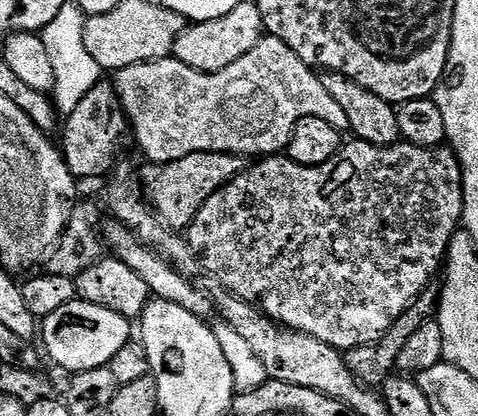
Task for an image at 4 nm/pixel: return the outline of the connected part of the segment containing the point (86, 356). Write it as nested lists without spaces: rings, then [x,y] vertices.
[[[77,300],[43,319],[42,338],[43,334],[46,354],[48,349],[49,356],[67,372],[79,372],[107,366],[114,352],[133,337],[134,326],[129,319],[118,316],[118,312],[110,312],[110,308],[98,308],[98,304]]]

